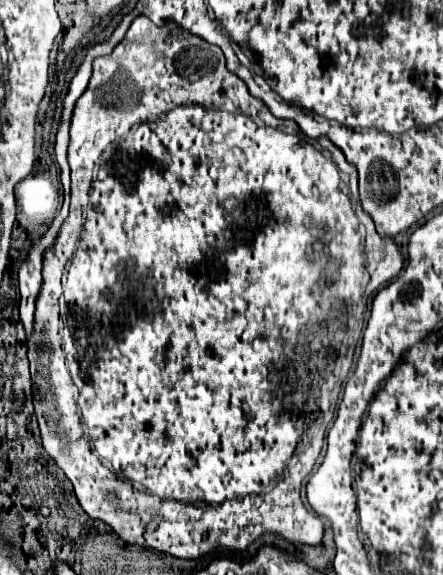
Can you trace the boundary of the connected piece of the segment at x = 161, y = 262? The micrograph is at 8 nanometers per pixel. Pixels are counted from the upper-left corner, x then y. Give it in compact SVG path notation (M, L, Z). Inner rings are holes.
M145 16L135 18L135 22L131 24L125 40L115 46L113 54L101 56L101 58L97 58L93 62L91 82L89 82L87 92L75 104L73 118L71 118L71 132L69 134L71 134L71 142L69 142L67 158L69 158L69 166L71 166L71 212L69 212L69 216L67 216L67 220L65 220L65 224L61 228L59 238L55 240L53 250L45 252L45 260L43 260L43 288L41 288L39 298L37 298L37 312L35 312L35 334L31 336L31 342L27 342L27 346L29 346L29 364L31 364L31 380L33 380L33 404L35 404L35 416L39 420L39 428L41 428L43 448L53 456L53 460L57 462L57 466L73 482L75 496L77 496L79 504L83 506L83 510L93 520L101 520L107 526L111 526L113 532L117 532L119 538L123 538L127 544L139 544L143 548L153 548L157 552L165 552L165 554L171 554L175 558L199 558L199 556L209 554L211 548L219 548L219 546L241 550L241 548L247 548L249 544L253 544L253 540L257 540L265 532L283 536L291 544L309 544L309 546L321 544L323 522L321 522L319 516L315 516L313 512L309 512L303 506L301 496L299 496L301 482L313 470L313 466L315 466L315 462L319 458L319 452L321 452L321 446L323 446L325 428L327 428L329 420L335 416L337 392L339 392L335 388L341 388L343 380L347 378L347 374L351 370L351 364L353 364L353 352L355 352L357 340L363 334L361 332L363 330L363 318L359 318L359 314L365 315L367 309L363 309L363 294L359 290L359 278L361 278L363 272L369 272L371 278L369 278L369 284L367 284L367 294L377 292L377 288L383 286L383 282L375 282L375 274L379 274L379 266L383 266L383 270L387 270L387 266L391 266L391 262L395 262L395 256L399 256L399 270L403 268L403 256L401 256L399 248L395 246L393 240L383 240L375 232L373 220L361 210L361 206L355 206L355 209L351 206L349 190L341 182L339 170L335 170L335 164L329 158L325 158L315 148L313 142L307 142L307 138L299 130L299 126L295 122L291 122L291 120L279 120L279 118L275 118L261 100L253 98L247 92L245 82L239 76L235 76L233 72L227 70L225 56L223 56L223 52L221 52L219 46L213 46L213 44L205 42L203 38L197 38L197 36L191 36L191 34L185 34L185 32L181 34L173 26L155 26ZM129 108L143 108L145 112L129 110ZM365 228L367 228L367 270L364 254ZM319 260L323 260L323 266L327 264L329 268L317 268L315 264L319 264ZM345 316L349 316L349 328L337 328L343 322Z

